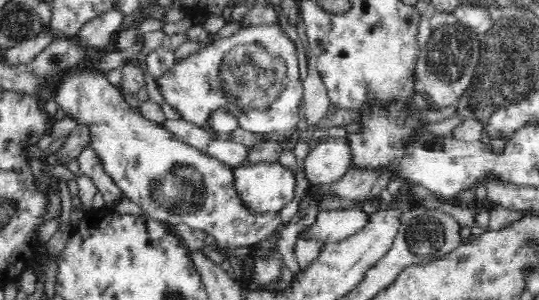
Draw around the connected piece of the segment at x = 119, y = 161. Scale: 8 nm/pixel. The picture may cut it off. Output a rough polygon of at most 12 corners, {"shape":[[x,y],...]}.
{"shape":[[102,74],[53,99],[103,168],[169,229],[253,247],[283,224],[251,210],[234,168],[123,102]]}

